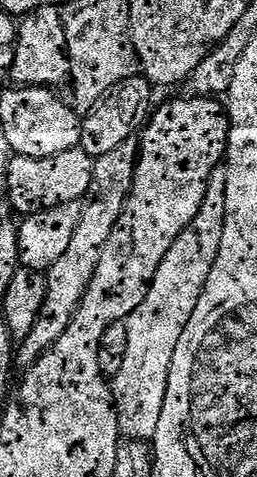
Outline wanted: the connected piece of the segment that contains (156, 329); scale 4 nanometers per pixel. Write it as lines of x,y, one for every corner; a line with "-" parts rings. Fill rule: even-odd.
172,245
172,249
168,249
168,253
164,253
164,261
160,261
160,269
156,269
156,275
150,282
150,288
144,301
124,321
126,352
122,355
118,376
112,379
112,398
118,413
118,426
125,438
127,435
130,439
149,440
153,436
164,405
168,373
172,365
172,353
176,353
176,345
196,309
198,298
202,296
206,278
217,256
214,247
175,247

